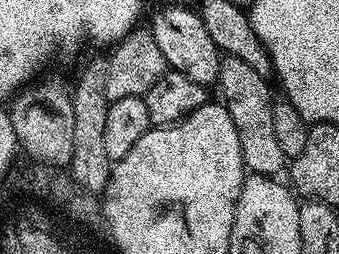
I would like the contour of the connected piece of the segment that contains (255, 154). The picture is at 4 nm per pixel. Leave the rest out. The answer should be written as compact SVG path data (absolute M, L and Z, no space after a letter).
M224 55L220 60L219 98L224 108L230 113L230 121L234 121L234 129L238 129L238 145L242 145L242 157L245 168L254 175L275 176L280 166L285 166L286 157L278 146L278 137L274 137L274 113L272 104L274 96L269 80L258 77L246 61L233 55Z

